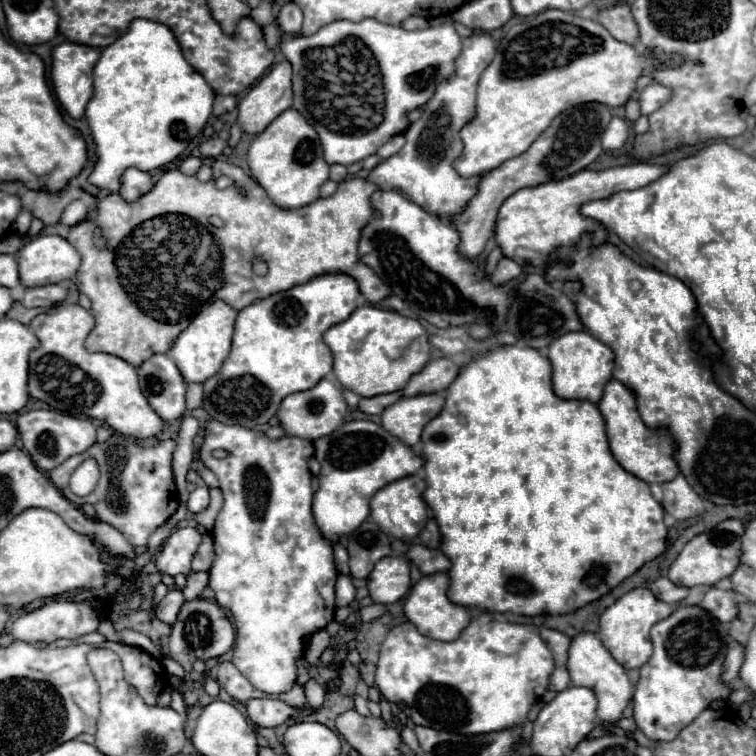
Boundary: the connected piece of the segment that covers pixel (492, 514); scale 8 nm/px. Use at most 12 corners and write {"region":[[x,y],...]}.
{"region":[[503,346],[425,426],[449,600],[571,614],[665,552],[597,404]]}

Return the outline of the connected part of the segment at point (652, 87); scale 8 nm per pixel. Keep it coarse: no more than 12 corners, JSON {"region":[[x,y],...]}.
{"region":[[653,82],[639,94],[649,116],[669,100],[669,88]]}

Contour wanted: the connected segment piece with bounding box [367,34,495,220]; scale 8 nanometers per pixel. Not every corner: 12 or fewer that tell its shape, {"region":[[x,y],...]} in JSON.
{"region":[[491,34],[463,40],[405,146],[367,176],[443,220],[461,214],[485,174],[453,162],[475,118]]}

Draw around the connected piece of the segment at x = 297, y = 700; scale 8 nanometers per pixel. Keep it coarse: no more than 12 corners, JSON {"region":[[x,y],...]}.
{"region":[[298,683],[289,692],[279,694],[287,704],[297,706],[305,700],[305,692]]}

